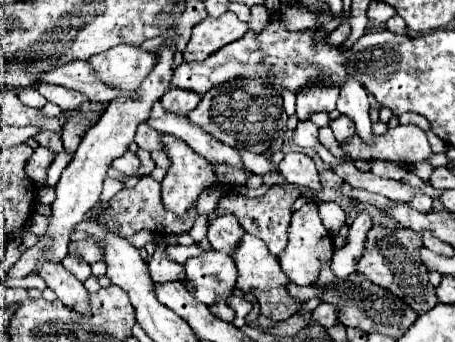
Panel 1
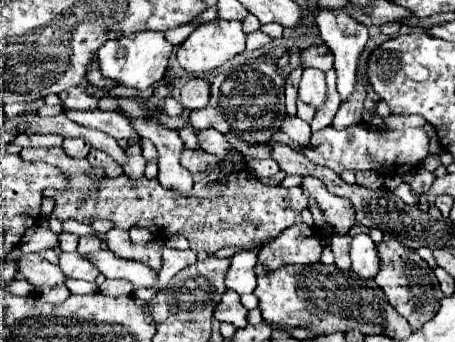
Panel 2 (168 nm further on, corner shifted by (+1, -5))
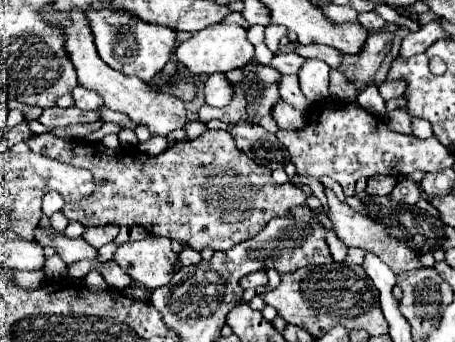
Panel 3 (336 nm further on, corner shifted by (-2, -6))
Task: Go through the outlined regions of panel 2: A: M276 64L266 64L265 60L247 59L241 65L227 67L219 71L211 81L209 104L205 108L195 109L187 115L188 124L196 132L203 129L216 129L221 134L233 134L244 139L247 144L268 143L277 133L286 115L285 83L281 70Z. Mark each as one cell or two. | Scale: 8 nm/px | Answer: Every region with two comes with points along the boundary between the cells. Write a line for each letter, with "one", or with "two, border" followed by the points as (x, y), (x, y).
A: one

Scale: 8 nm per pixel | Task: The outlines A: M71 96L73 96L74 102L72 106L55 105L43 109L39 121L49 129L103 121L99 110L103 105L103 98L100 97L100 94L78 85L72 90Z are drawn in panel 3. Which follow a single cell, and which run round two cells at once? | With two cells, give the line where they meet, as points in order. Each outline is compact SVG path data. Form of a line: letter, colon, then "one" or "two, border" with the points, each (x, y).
A: two, border (72, 105), (76, 105), (81, 109), (98, 109)

